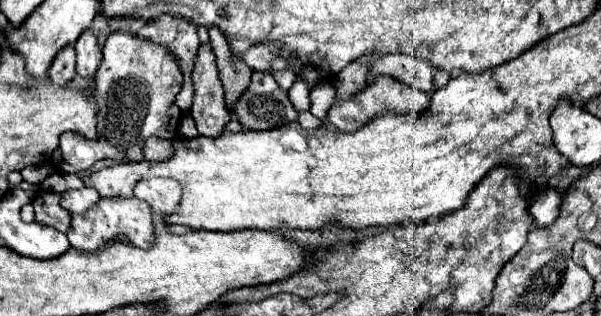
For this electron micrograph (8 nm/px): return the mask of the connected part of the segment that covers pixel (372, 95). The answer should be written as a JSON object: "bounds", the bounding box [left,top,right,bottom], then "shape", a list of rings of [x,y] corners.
{"bounds":[328,75,430,131],"shape":[[[378,75],[370,85],[366,85],[362,91],[358,91],[356,95],[348,97],[348,99],[334,99],[334,105],[328,111],[328,123],[332,123],[338,131],[354,131],[358,129],[362,123],[370,121],[374,115],[382,113],[382,111],[396,111],[396,113],[410,113],[410,115],[418,115],[422,113],[430,103],[430,95],[426,95],[424,91],[414,89],[412,85],[406,85],[404,81],[398,81],[394,77],[388,75]]]}

